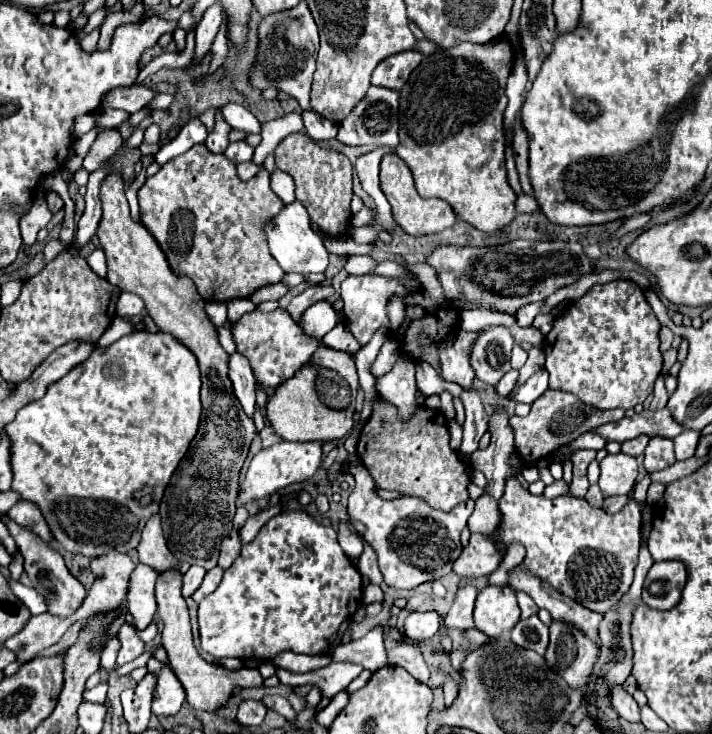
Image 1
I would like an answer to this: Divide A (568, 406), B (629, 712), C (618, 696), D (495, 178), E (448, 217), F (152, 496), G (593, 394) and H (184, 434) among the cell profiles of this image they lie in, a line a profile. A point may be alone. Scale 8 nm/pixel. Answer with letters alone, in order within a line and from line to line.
A
B C
D
E
F H
G

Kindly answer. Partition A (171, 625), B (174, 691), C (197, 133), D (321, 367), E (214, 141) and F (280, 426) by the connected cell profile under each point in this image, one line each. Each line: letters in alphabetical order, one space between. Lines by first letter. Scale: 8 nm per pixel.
A
B
C
D F
E

